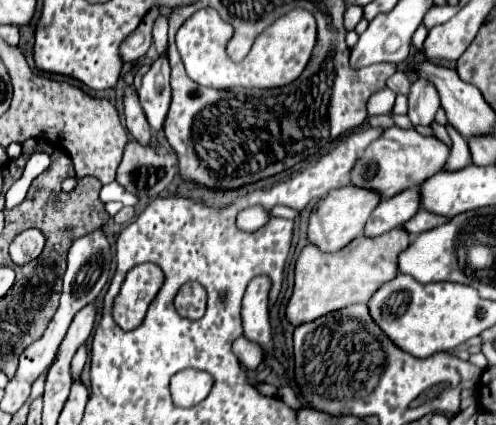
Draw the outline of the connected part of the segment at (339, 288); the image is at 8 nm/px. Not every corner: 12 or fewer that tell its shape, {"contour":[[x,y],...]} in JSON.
{"contour":[[410,234],[360,236],[294,266],[286,320],[366,304],[398,274]]}

